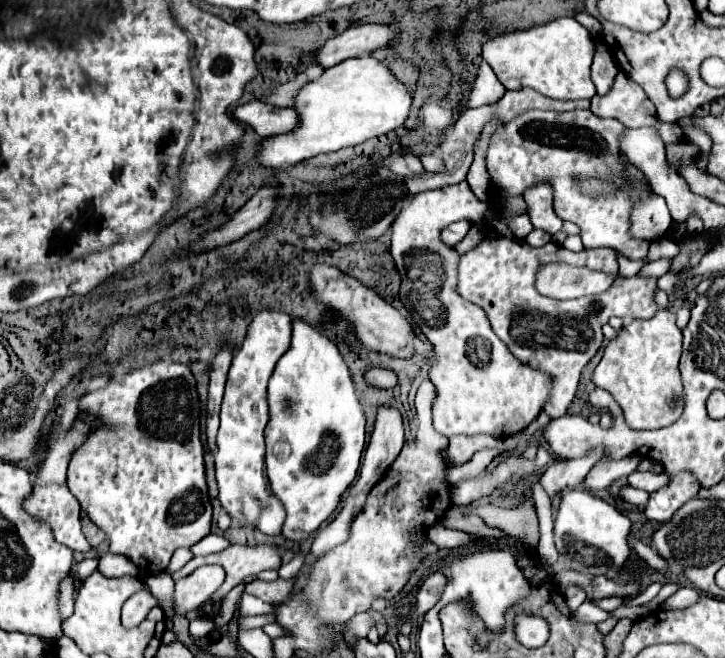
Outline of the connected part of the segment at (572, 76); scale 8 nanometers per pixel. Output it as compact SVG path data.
M560 17L540 27L504 33L486 41L482 57L506 89L518 91L530 87L544 97L566 101L594 97L594 83L590 81L594 49L592 35L574 17Z

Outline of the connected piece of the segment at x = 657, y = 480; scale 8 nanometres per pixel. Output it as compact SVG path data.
M630 473L628 477L628 483L630 487L636 487L636 489L644 489L644 491L658 491L662 487L668 485L668 475L666 473Z

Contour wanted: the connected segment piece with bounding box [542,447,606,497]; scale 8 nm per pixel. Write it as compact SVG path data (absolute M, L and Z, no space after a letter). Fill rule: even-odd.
M598 447L598 449L592 449L586 457L580 457L580 459L570 459L570 461L564 461L564 463L556 463L556 465L550 465L544 473L542 473L542 485L546 489L546 493L552 497L554 493L562 491L562 489L574 489L578 487L586 473L592 469L592 465L600 459L606 459L604 451Z

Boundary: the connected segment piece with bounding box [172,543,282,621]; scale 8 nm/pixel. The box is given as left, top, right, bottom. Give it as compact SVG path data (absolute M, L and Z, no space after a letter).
M270 543L254 545L254 547L246 547L246 545L230 545L230 547L226 547L226 549L220 551L220 553L206 555L206 557L194 557L194 559L188 561L180 571L176 571L176 573L172 575L172 579L178 581L178 579L190 575L194 569L198 569L198 567L202 567L202 565L222 565L224 571L226 571L226 581L224 581L224 585L210 597L210 601L208 601L204 607L200 607L200 611L196 609L194 613L188 613L188 615L186 615L188 621L200 619L200 617L210 617L210 619L216 617L216 615L220 613L220 603L222 603L222 599L226 597L226 593L230 593L236 585L240 585L240 583L242 583L246 577L250 577L250 575L258 575L260 571L266 571L266 569L280 569L280 567L282 567L282 557L280 557L280 549L278 549L276 545L270 545Z

